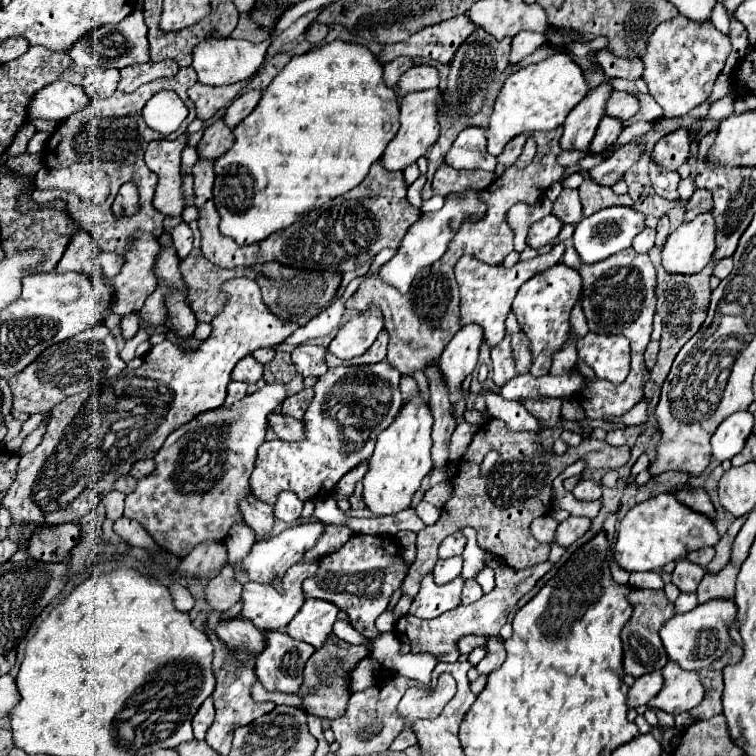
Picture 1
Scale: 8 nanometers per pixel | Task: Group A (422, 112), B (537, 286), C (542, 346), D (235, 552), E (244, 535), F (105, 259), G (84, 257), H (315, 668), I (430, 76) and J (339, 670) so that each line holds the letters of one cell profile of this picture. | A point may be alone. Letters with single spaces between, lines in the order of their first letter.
A
B C
D E
F
G
H J
I

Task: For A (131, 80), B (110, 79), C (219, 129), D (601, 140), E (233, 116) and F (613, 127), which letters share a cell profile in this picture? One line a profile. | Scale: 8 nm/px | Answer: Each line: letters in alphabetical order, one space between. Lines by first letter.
A
B
C
D F
E

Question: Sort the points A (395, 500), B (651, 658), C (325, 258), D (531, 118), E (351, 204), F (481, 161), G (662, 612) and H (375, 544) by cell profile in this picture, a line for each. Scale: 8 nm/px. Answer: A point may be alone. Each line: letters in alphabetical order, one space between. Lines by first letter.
A
B G
C E
D
F
H

